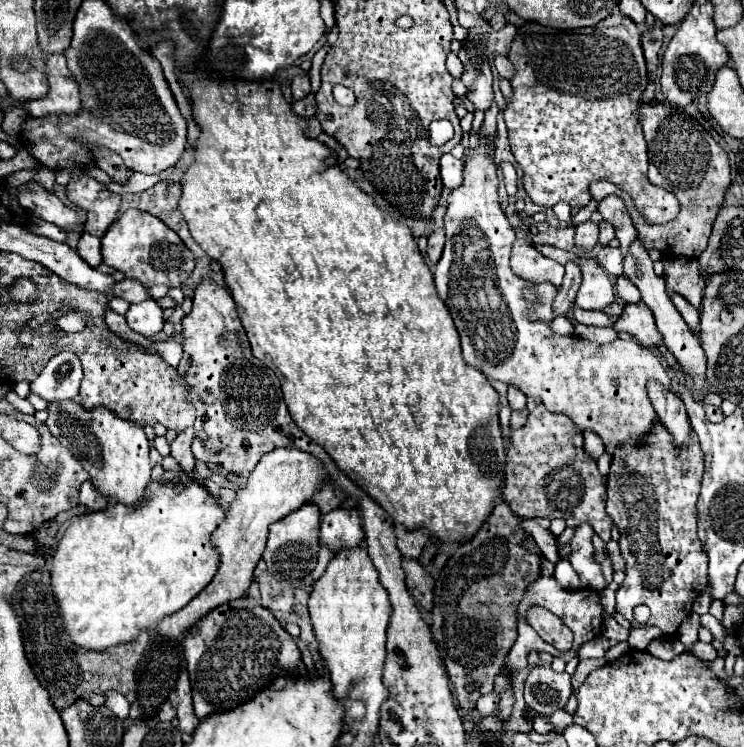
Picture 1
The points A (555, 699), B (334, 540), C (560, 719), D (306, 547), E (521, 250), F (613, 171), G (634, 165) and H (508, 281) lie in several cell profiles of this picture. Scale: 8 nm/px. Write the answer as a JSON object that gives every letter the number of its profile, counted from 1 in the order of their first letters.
{"A":1,"B":2,"C":3,"D":4,"E":5,"F":6,"G":6,"H":7}

